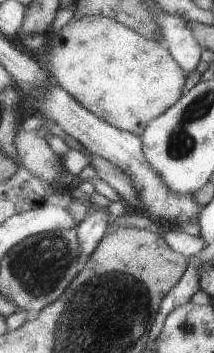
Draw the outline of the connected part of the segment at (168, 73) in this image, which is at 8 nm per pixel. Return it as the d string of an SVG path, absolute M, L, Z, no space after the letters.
M87 16L83 20L73 18L59 32L48 34L47 40L48 61L45 67L51 78L73 94L88 110L121 130L142 136L153 120L166 114L185 94L187 72L171 50L163 43L147 38L109 16Z

